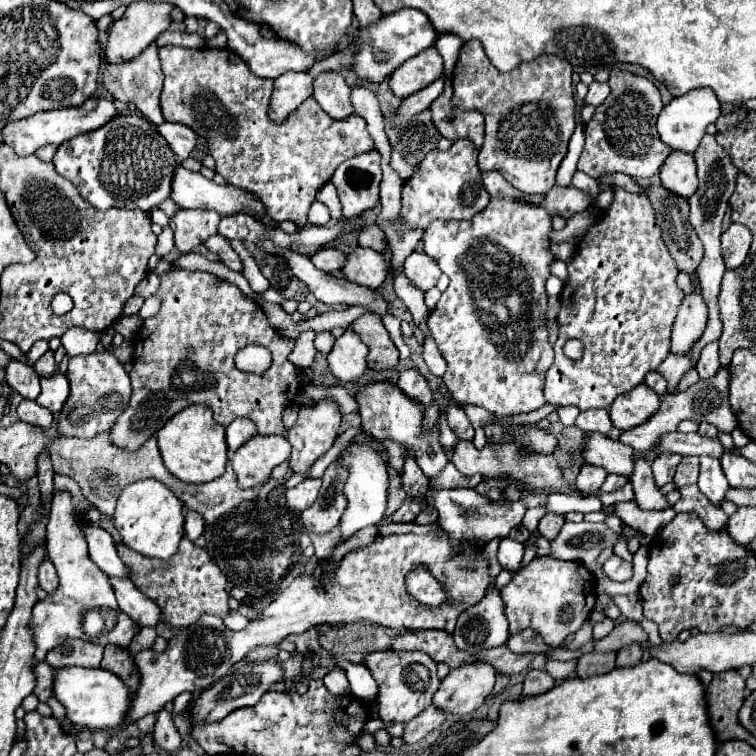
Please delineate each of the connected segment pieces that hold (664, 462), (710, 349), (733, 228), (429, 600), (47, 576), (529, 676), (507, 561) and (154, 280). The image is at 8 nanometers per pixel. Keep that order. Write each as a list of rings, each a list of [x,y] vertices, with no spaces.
[[[662,453],[662,457],[656,457],[652,461],[652,471],[654,471],[654,481],[658,487],[664,487],[666,483],[672,481],[674,477],[674,469],[680,463],[680,455],[670,455],[670,453]]]
[[[712,341],[708,343],[702,353],[700,353],[700,359],[698,359],[698,365],[696,365],[696,371],[700,373],[700,379],[708,379],[712,377],[720,367],[720,361],[718,361],[718,343]]]
[[[732,223],[728,231],[722,233],[720,249],[722,249],[726,269],[738,269],[744,263],[750,243],[752,243],[752,233],[744,225]]]
[[[420,565],[406,575],[406,589],[426,607],[440,607],[448,601],[446,585],[442,585],[426,565]]]
[[[44,559],[42,565],[40,565],[38,583],[40,583],[40,587],[42,587],[46,593],[52,593],[52,591],[58,587],[58,575],[56,575],[56,569],[54,569],[54,565],[52,565],[50,559]]]
[[[530,669],[524,677],[524,691],[522,695],[534,695],[534,693],[544,693],[548,689],[552,689],[556,685],[556,681],[544,673],[544,671],[534,671]]]
[[[502,539],[500,541],[500,547],[497,551],[498,563],[504,567],[504,569],[510,569],[510,571],[516,571],[520,567],[520,561],[522,561],[522,555],[524,555],[524,545],[514,541],[514,539]]]
[[[149,274],[137,285],[134,295],[145,300],[156,293],[159,285],[159,277],[155,274]]]

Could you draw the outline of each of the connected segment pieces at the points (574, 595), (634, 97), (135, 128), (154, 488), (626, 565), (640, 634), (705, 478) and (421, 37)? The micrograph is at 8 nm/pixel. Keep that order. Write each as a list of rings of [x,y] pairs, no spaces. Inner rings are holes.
[[[538,556],[500,591],[500,595],[512,635],[530,627],[546,645],[556,647],[588,619],[596,605],[596,581],[580,563]]]
[[[618,69],[610,73],[608,85],[612,89],[610,95],[596,107],[592,121],[584,127],[586,145],[578,161],[578,171],[584,171],[590,177],[614,171],[626,173],[634,179],[652,177],[670,155],[670,149],[666,149],[656,131],[656,117],[664,107],[660,91],[650,79]]]
[[[132,113],[118,115],[100,129],[62,143],[54,155],[54,167],[100,211],[120,207],[148,213],[170,197],[178,157],[154,123],[142,113]]]
[[[142,479],[128,485],[118,497],[114,523],[124,545],[132,551],[146,557],[170,559],[184,535],[184,503],[158,479]]]
[[[612,555],[606,563],[604,563],[604,573],[612,579],[612,581],[628,581],[634,573],[632,569],[632,563],[630,561],[624,561],[622,557],[618,555]]]
[[[622,621],[610,631],[610,635],[606,635],[600,641],[594,641],[594,651],[600,651],[600,653],[618,651],[624,645],[630,645],[630,643],[644,645],[646,641],[648,641],[648,635],[636,621]]]
[[[700,455],[700,475],[698,475],[698,489],[714,503],[714,505],[720,505],[722,503],[722,497],[726,493],[726,489],[730,487],[724,473],[722,473],[722,467],[720,467],[720,461],[716,457],[710,457],[710,455]]]
[[[400,9],[394,15],[384,15],[380,19],[380,23],[356,33],[354,43],[358,45],[358,55],[356,55],[350,71],[354,71],[360,79],[378,83],[386,75],[390,75],[396,67],[400,67],[406,59],[412,59],[420,51],[432,47],[436,35],[438,33],[430,25],[428,17],[424,13],[420,13],[418,9]]]

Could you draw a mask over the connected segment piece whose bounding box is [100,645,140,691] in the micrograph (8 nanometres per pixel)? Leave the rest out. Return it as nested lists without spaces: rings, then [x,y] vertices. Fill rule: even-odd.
[[[106,645],[104,647],[104,659],[102,659],[100,667],[116,673],[118,677],[122,677],[122,681],[126,681],[130,691],[138,689],[140,671],[138,671],[132,655],[126,649],[122,649],[118,645]]]

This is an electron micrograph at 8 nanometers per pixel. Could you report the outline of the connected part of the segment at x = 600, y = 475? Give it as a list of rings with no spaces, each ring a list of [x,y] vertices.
[[[584,463],[582,469],[580,469],[580,473],[578,473],[578,479],[576,479],[576,489],[580,489],[586,495],[594,495],[602,487],[606,475],[608,473],[604,469],[598,469],[594,465]]]

